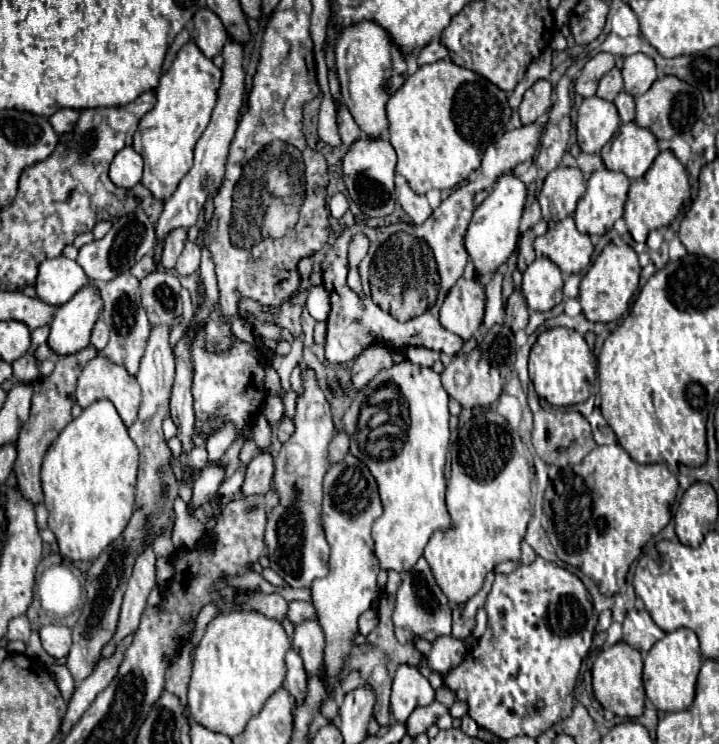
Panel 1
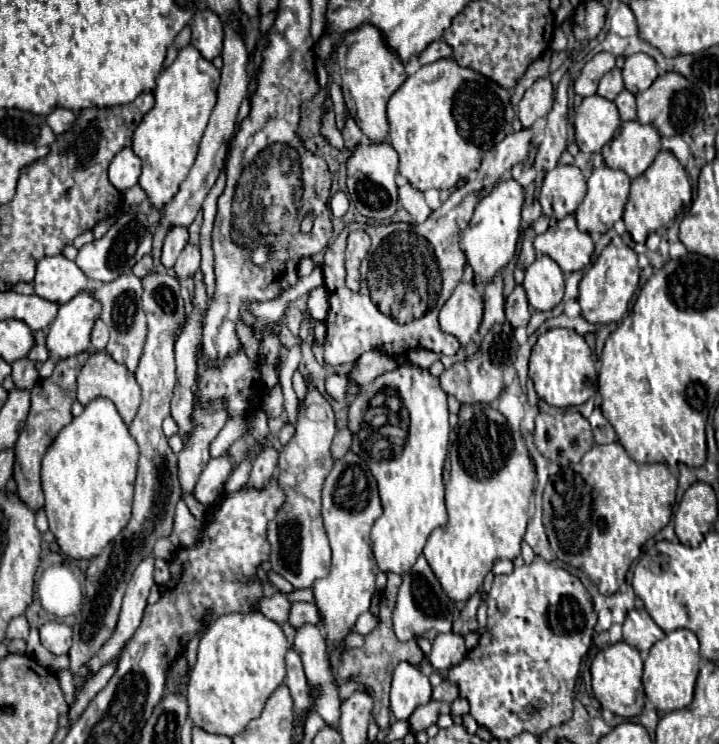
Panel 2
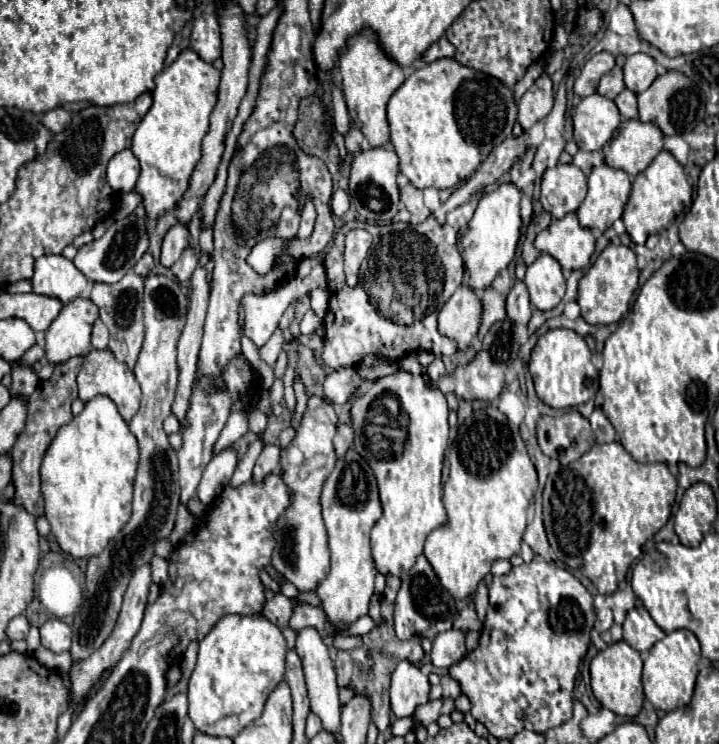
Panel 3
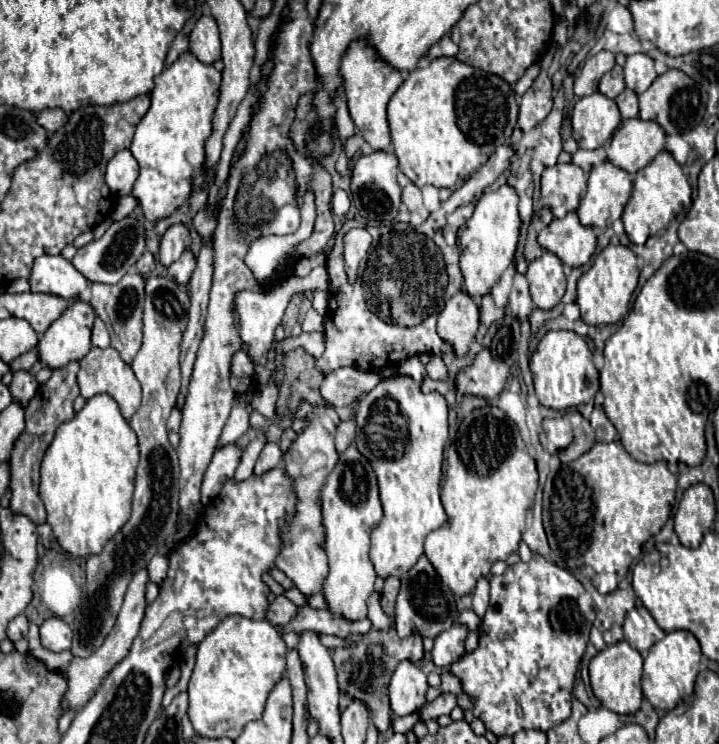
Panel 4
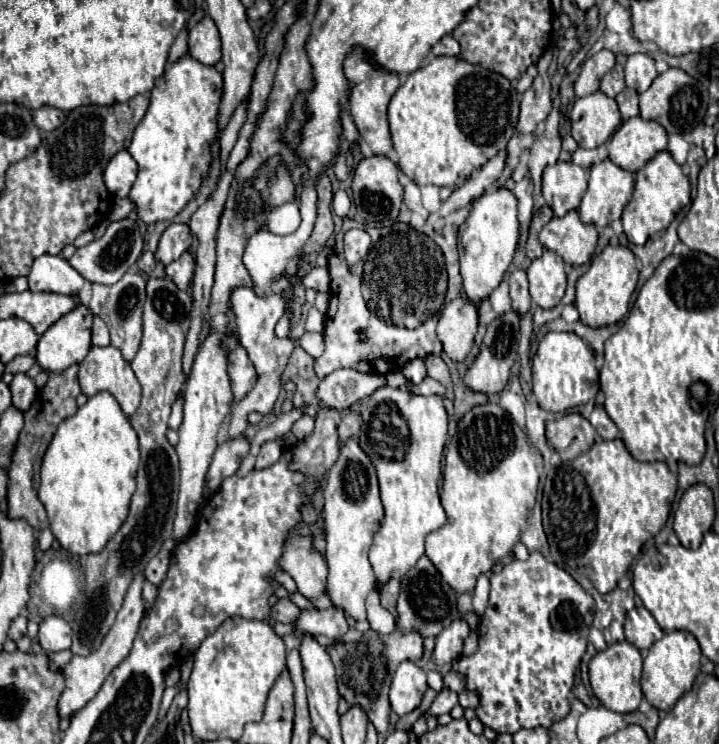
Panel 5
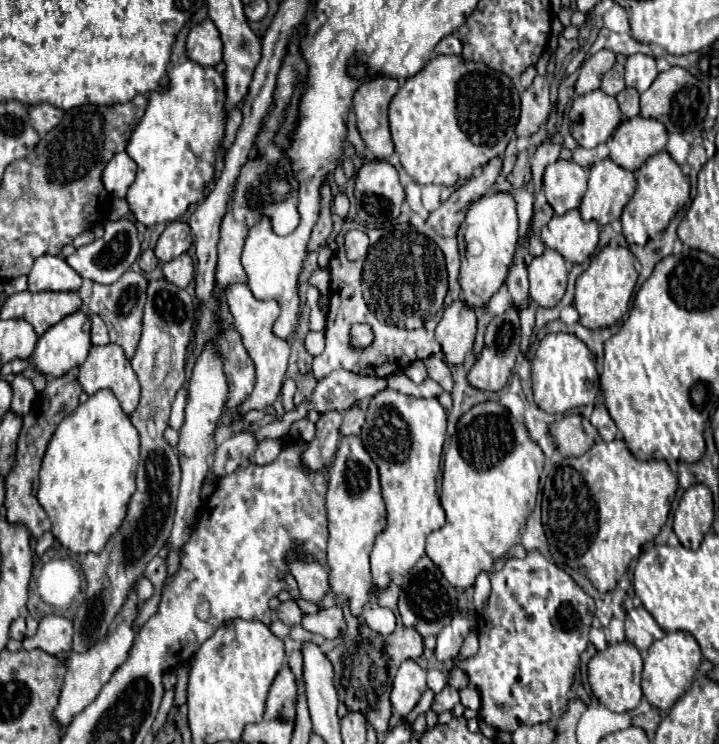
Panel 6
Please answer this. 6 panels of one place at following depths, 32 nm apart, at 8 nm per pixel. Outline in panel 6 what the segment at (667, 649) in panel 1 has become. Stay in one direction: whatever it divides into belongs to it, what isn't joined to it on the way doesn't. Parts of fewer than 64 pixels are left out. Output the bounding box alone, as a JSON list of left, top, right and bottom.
[642,632,702,710]

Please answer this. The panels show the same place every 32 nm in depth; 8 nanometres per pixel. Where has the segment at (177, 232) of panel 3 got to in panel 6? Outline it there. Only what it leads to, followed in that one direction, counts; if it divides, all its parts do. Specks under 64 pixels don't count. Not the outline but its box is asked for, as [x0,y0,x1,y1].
[156,222,192,262]

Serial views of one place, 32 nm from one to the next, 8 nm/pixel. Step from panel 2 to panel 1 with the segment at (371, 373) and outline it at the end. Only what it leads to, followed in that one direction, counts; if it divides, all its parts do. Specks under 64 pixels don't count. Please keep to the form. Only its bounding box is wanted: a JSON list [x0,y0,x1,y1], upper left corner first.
[352,346,392,390]

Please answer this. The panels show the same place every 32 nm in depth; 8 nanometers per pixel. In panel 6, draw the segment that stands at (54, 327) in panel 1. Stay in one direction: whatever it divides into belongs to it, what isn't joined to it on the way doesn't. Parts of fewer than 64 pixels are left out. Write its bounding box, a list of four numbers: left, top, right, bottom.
[30,310,90,378]

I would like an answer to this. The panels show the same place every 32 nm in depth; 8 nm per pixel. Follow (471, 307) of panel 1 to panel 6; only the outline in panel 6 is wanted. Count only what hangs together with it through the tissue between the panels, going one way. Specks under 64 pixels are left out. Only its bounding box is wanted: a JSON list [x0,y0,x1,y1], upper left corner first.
[436,300,476,364]

